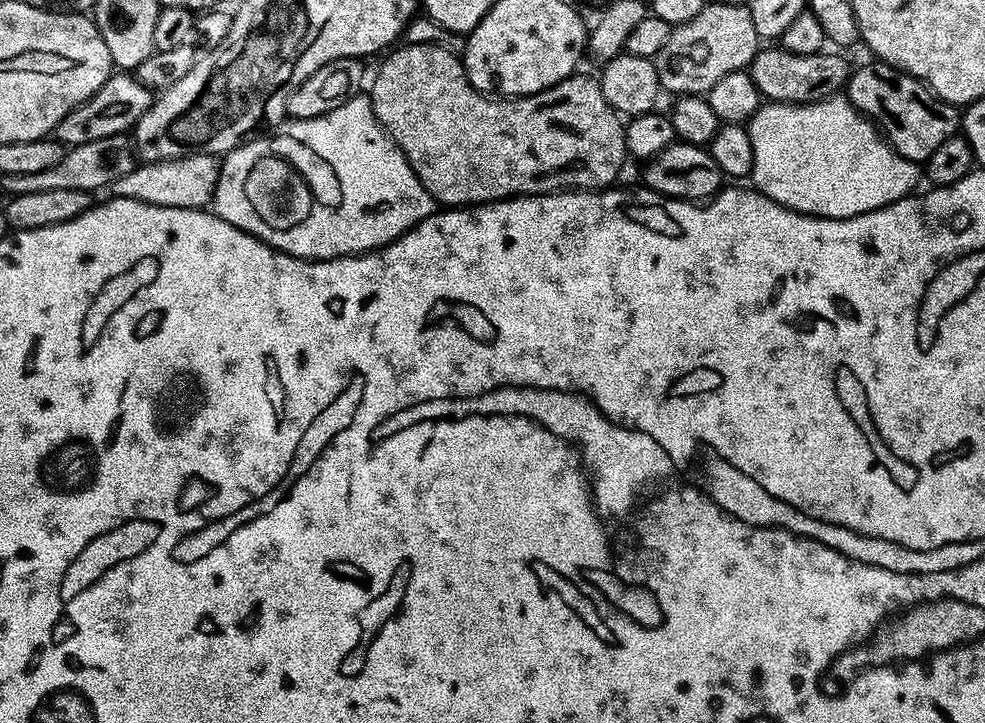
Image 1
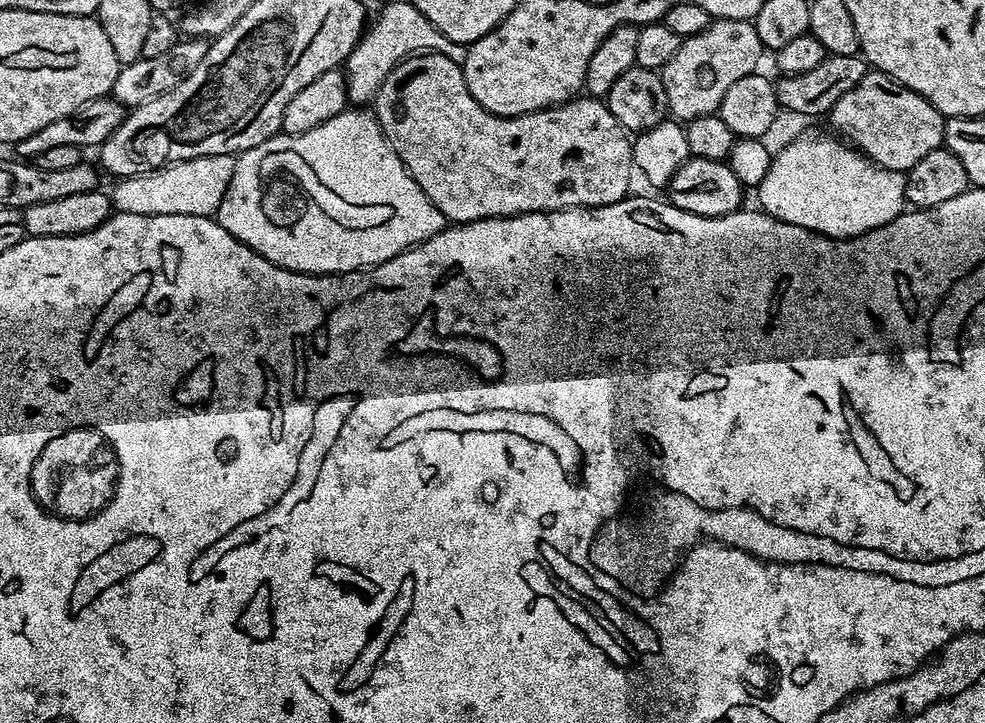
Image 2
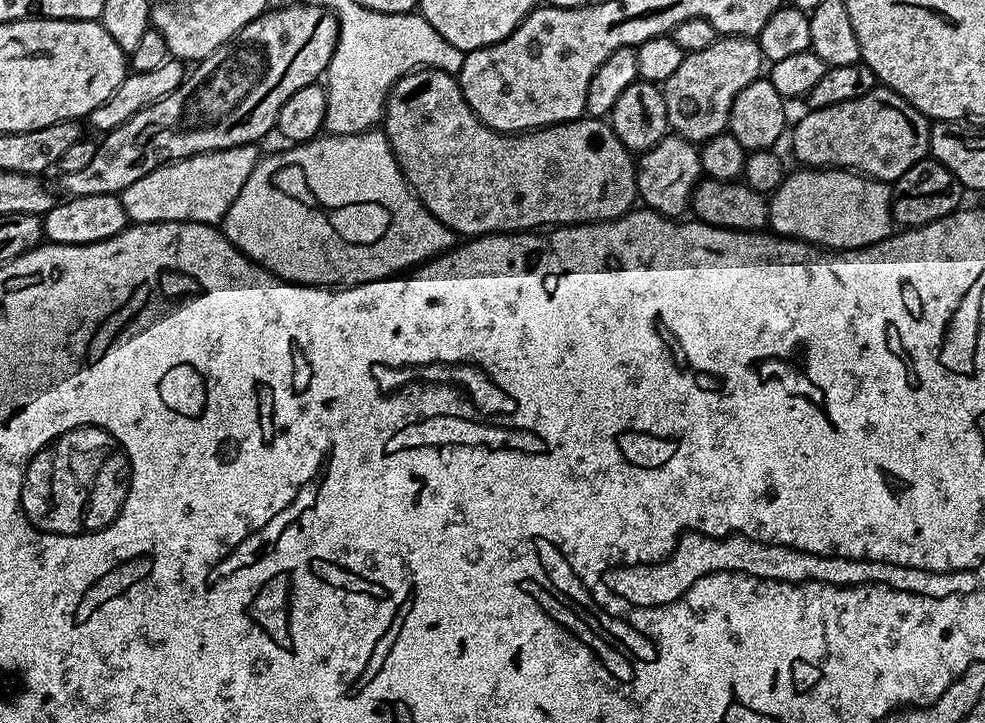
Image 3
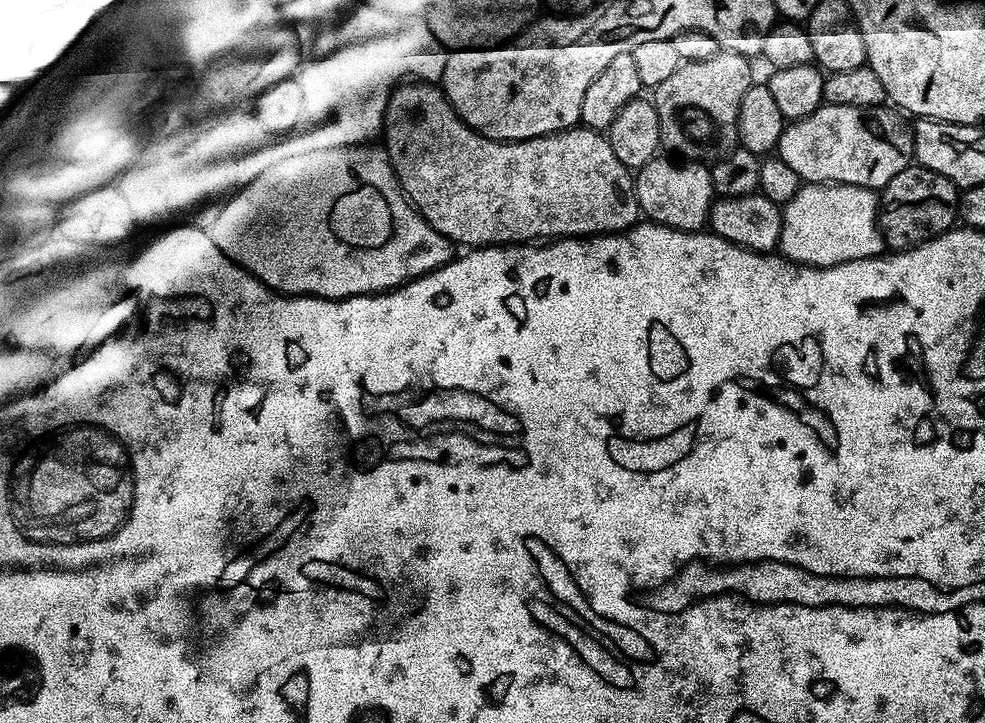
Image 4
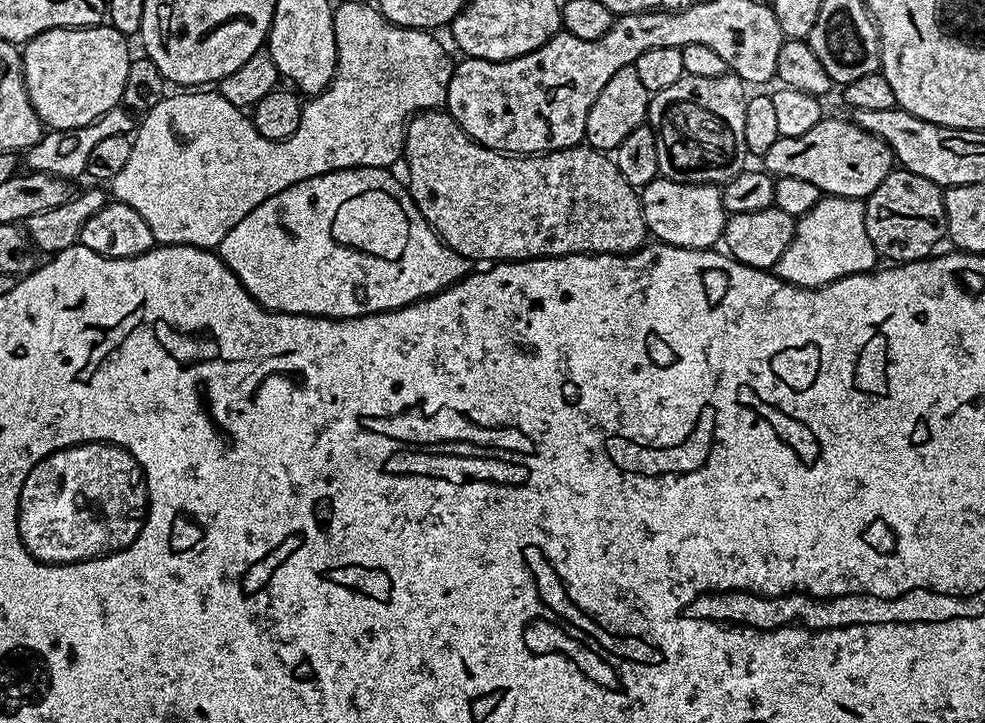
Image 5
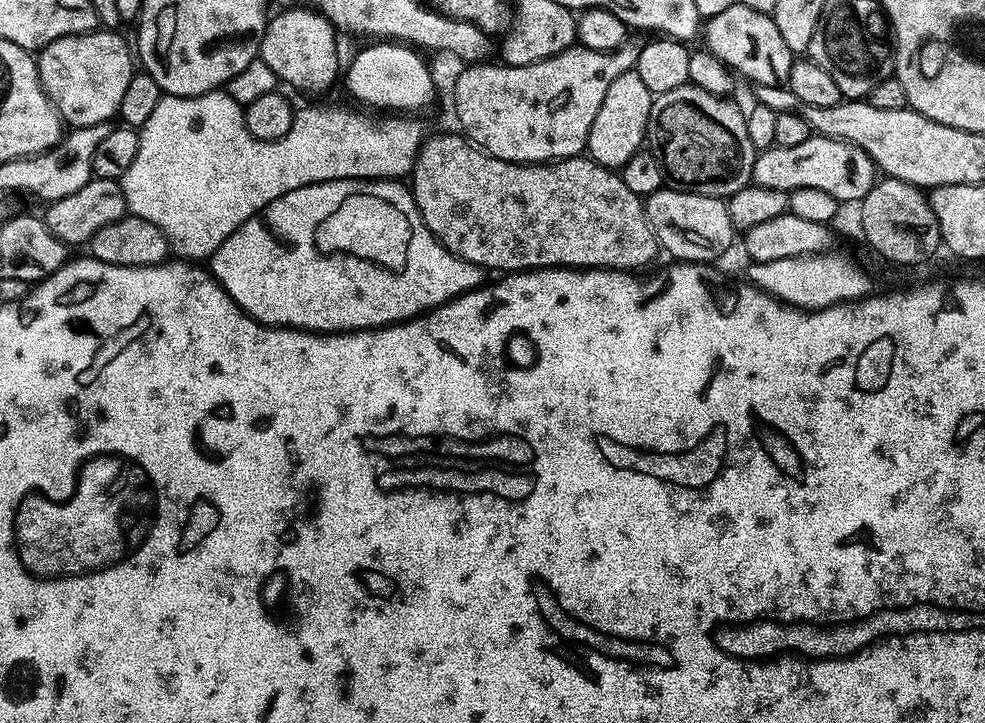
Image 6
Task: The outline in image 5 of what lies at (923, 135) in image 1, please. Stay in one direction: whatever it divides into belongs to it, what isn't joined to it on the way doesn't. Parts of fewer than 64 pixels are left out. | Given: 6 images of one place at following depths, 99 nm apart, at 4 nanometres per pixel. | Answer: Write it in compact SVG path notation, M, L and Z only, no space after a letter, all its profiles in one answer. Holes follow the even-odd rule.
M825 118L814 130L798 134L798 138L781 136L766 150L763 171L776 178L785 176L813 183L821 194L864 200L894 171L894 157L885 140L848 120Z

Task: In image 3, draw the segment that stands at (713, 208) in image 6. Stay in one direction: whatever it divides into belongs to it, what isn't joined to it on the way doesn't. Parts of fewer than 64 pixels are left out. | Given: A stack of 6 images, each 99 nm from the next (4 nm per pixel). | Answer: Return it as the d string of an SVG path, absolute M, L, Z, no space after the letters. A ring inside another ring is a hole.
M667 134L656 145L654 145L650 149L646 149L643 152L639 153L638 159L635 161L636 165L636 191L638 193L639 199L642 201L644 200L643 207L645 209L651 210L653 212L658 212L662 216L666 216L669 218L680 218L683 217L683 212L686 213L689 211L690 208L690 197L692 195L692 189L694 185L701 179L702 173L700 170L700 149L697 147L693 141L688 140L685 136L678 136L675 134Z

